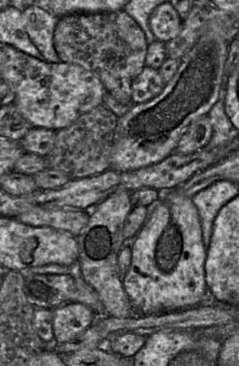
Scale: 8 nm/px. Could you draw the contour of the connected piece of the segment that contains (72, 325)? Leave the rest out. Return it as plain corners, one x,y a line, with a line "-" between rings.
78,302
62,304
53,312
53,343
65,343
76,338
92,326
97,314
87,305

